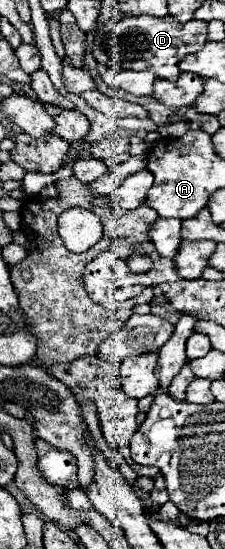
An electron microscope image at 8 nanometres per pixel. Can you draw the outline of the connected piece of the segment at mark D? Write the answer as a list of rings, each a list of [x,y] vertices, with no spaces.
[[[126,16],[118,22],[108,22],[98,28],[94,42],[94,58],[110,68],[126,68],[126,70],[152,70],[158,78],[178,80],[180,68],[178,62],[202,48],[206,44],[206,28],[202,20],[190,20],[180,24],[174,16]]]

